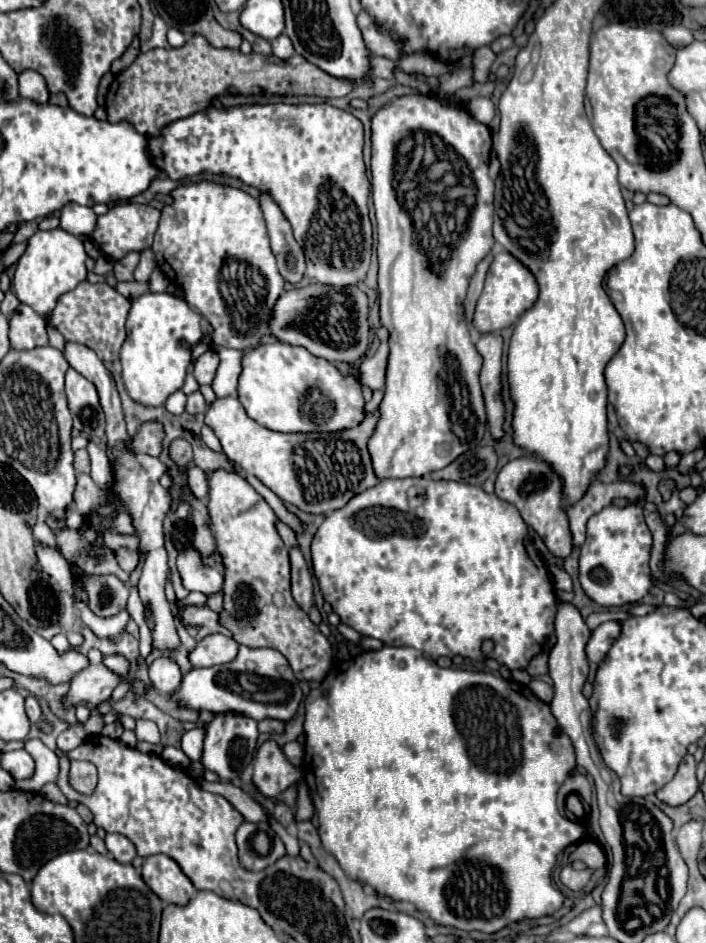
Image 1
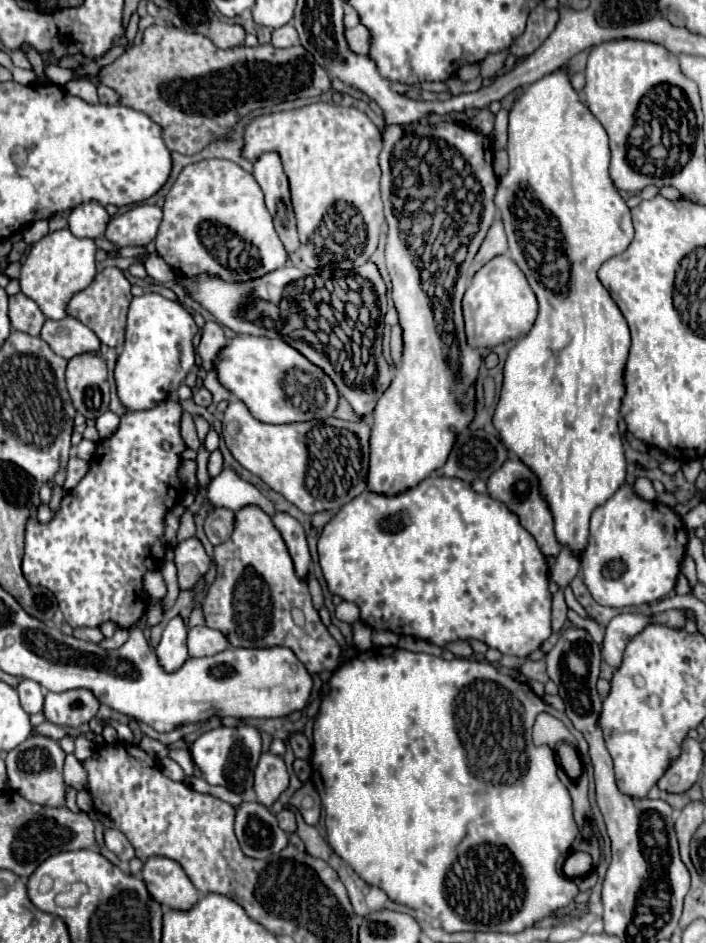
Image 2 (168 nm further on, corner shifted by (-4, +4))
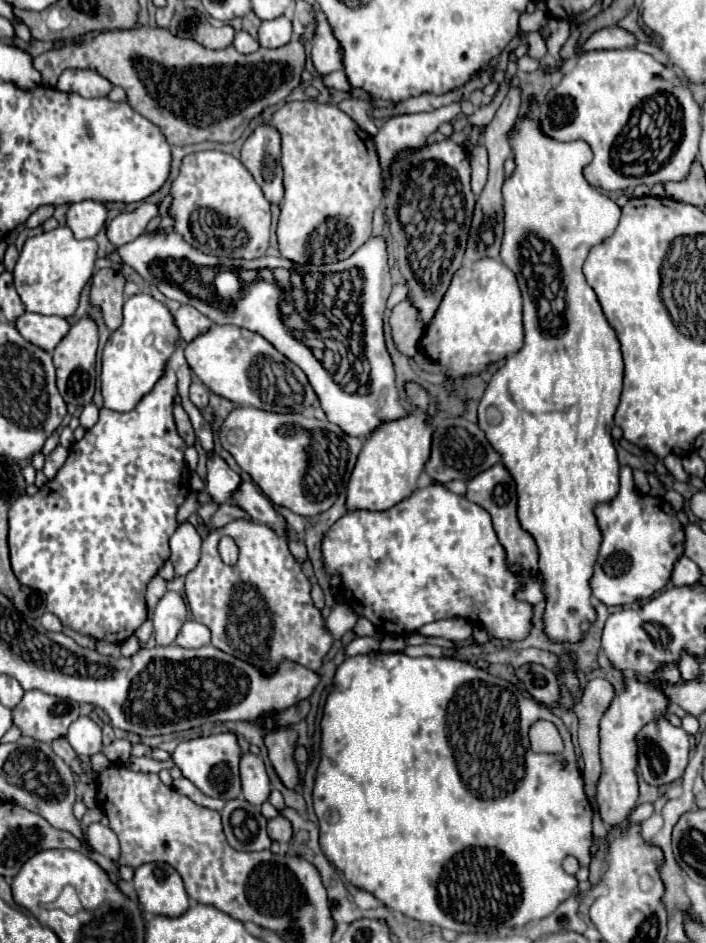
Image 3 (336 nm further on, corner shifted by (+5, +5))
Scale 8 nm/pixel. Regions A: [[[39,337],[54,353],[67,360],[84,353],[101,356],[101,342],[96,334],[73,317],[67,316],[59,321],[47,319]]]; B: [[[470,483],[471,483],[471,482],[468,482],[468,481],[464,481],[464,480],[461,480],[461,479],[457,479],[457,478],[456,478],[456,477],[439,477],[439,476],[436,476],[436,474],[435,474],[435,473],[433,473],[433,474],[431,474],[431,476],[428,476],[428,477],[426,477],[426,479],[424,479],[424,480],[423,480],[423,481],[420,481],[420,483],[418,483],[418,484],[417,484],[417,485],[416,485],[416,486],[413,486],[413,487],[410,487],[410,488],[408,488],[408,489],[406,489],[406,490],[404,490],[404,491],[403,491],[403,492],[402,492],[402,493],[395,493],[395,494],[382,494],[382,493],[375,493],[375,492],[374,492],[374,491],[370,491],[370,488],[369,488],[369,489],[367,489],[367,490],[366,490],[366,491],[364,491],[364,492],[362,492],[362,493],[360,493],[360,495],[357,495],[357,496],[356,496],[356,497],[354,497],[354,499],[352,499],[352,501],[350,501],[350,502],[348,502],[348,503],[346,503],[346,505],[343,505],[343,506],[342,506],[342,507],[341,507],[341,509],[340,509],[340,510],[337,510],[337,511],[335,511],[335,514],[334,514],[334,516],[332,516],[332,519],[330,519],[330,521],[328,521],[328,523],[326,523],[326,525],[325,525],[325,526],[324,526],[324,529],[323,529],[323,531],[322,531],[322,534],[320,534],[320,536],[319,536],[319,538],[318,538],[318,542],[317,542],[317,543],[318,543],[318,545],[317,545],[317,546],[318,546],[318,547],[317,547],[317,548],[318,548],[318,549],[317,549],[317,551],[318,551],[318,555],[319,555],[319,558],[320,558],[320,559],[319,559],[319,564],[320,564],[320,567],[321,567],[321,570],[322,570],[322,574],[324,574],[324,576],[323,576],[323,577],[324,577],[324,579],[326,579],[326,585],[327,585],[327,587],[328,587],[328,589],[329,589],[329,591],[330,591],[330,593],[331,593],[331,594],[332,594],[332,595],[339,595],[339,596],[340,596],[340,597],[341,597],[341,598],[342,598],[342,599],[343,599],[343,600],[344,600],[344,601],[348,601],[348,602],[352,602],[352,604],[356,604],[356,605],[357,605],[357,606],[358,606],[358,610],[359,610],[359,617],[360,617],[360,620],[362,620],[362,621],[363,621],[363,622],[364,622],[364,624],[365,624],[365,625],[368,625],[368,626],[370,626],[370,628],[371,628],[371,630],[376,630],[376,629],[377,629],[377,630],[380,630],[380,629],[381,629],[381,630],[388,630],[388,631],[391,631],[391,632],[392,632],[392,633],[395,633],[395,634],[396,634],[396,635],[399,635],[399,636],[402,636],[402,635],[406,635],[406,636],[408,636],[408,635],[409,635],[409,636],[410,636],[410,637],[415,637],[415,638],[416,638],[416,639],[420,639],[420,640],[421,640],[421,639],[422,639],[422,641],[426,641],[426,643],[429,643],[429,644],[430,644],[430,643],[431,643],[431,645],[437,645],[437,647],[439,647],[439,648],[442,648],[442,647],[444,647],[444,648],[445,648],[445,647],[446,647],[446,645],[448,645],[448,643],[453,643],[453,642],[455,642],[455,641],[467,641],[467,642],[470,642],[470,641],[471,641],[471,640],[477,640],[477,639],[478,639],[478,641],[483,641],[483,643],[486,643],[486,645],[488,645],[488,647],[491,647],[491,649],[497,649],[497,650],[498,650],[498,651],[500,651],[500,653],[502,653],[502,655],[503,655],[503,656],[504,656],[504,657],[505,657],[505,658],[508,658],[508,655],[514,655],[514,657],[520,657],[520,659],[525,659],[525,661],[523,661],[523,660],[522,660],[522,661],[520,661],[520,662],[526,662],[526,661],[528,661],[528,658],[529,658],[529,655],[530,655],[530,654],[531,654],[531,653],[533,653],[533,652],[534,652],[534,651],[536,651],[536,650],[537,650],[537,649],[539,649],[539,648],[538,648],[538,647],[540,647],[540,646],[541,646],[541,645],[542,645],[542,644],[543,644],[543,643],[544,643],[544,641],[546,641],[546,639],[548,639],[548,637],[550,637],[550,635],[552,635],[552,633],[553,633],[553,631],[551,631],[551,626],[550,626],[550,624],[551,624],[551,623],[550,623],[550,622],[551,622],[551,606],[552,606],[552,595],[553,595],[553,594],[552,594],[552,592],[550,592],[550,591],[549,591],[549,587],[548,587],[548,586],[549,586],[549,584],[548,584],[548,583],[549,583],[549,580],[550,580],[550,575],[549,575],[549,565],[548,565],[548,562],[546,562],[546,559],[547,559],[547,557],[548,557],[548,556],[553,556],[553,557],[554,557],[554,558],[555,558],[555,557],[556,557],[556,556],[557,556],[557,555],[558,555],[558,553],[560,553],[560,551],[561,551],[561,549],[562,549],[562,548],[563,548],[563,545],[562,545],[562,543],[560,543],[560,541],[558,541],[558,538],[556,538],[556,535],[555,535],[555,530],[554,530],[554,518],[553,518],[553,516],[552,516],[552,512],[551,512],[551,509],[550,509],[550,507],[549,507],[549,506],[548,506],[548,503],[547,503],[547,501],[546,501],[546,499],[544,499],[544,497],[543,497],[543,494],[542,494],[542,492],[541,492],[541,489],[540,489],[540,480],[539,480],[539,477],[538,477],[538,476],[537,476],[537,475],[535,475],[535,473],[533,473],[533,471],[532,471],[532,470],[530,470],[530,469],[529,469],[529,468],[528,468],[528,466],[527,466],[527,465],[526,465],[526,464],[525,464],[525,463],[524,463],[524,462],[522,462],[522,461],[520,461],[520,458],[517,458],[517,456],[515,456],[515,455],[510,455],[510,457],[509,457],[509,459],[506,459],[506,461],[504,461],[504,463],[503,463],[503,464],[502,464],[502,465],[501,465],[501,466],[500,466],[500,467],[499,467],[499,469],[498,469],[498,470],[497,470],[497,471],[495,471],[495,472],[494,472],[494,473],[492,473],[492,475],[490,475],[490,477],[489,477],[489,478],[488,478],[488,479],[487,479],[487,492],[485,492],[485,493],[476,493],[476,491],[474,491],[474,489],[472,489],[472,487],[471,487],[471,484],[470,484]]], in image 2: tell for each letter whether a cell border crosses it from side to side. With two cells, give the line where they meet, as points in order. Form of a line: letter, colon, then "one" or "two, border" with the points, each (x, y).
A: one
B: two, border (487, 491), (519, 518), (519, 523), (547, 556)

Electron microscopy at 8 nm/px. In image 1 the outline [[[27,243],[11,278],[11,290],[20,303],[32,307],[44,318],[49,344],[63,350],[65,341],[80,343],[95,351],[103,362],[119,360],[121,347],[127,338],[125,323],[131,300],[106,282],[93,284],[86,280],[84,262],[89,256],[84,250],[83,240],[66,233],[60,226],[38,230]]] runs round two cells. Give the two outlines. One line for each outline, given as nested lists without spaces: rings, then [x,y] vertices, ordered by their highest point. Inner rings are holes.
[[[58,226],[51,230],[38,230],[27,240],[27,248],[18,259],[16,273],[11,278],[11,290],[15,292],[20,303],[32,307],[46,322],[49,344],[63,350],[65,340],[59,331],[49,323],[60,296],[76,288],[87,277],[86,262],[88,255],[84,250],[83,240],[66,233]]]
[[[81,281],[76,288],[60,296],[49,323],[64,337],[65,341],[86,345],[95,351],[103,362],[119,360],[121,347],[127,338],[125,323],[131,308],[131,300],[123,297],[108,283]]]

